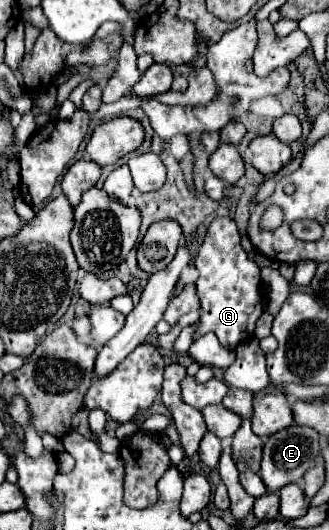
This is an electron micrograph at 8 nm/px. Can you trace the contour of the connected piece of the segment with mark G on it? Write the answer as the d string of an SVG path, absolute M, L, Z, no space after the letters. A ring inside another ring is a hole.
M217 217L211 221L201 245L197 247L193 265L199 271L199 279L195 285L197 297L201 301L201 319L197 323L193 341L213 331L225 349L233 349L245 339L253 337L255 321L263 313L263 299L259 291L261 269L243 251L239 243L239 231L233 219Z

